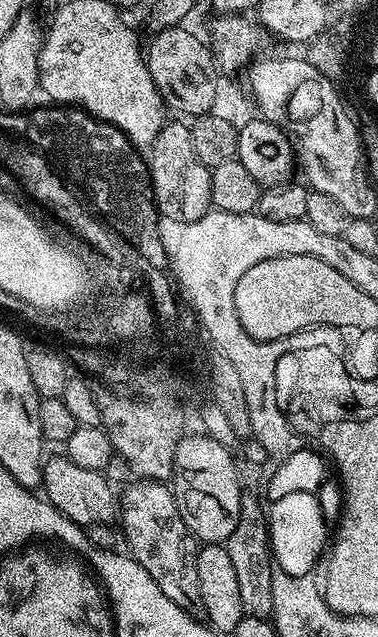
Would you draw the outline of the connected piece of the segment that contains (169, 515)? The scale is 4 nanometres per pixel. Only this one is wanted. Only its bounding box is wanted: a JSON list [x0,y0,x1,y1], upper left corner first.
[121,481,206,620]

